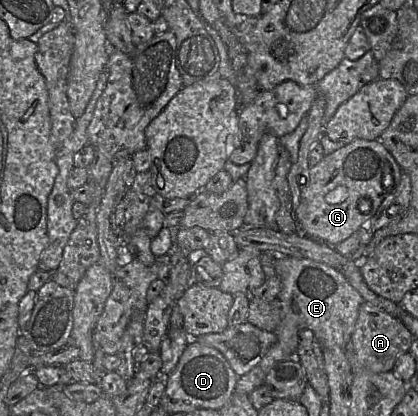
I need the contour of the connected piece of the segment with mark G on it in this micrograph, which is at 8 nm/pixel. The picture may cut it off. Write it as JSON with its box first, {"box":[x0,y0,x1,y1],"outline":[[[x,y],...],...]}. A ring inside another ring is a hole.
{"box":[294,139,402,248],"outline":[[[356,139],[325,155],[315,166],[309,168],[308,174],[308,182],[301,189],[301,201],[294,213],[299,231],[335,248],[368,223],[385,197],[398,186],[402,169],[379,140]],[[364,198],[371,201],[371,210],[367,212],[358,208],[359,201]]]}

